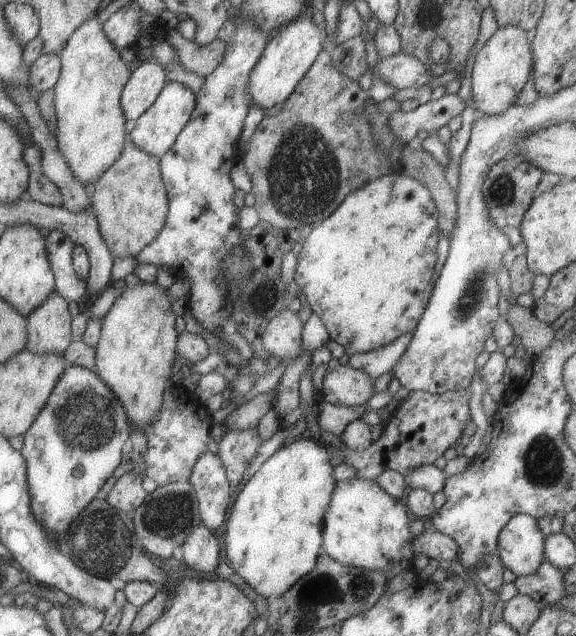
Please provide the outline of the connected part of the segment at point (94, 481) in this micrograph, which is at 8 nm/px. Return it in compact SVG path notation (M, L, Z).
M67 365L48 397L44 408L23 435L21 457L26 463L27 485L31 498L30 508L35 521L49 533L58 536L58 543L67 549L66 536L71 520L85 506L97 498L104 482L121 462L121 448L131 428L125 410L115 394L96 376L79 366Z

